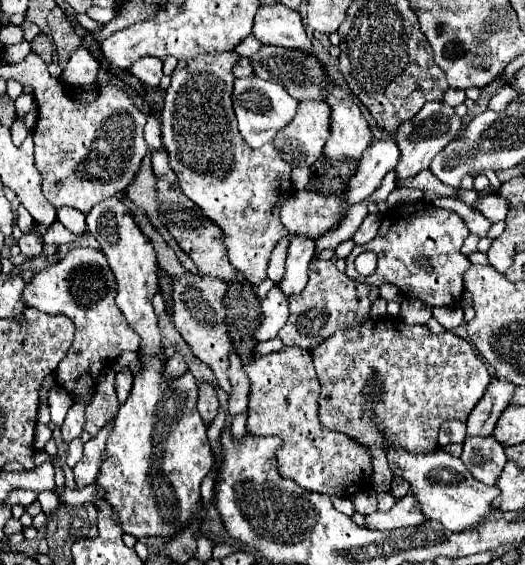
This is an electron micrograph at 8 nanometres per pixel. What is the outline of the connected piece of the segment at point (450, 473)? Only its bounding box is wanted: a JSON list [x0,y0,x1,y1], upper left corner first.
[387,448,499,532]

